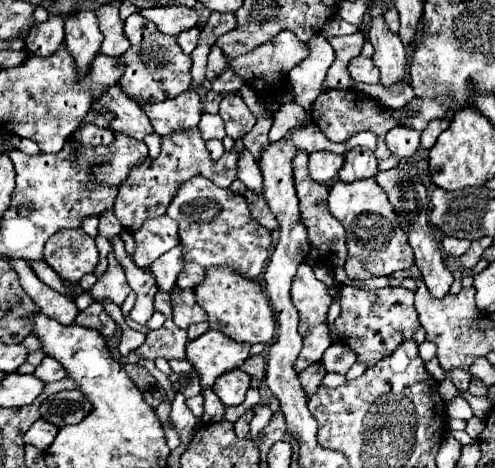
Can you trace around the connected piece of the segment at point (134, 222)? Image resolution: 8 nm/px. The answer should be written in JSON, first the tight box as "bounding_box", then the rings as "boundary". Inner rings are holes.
{"bounding_box":[115,128,243,232],"boundary":[[[191,128],[185,132],[173,132],[161,138],[161,154],[157,160],[145,160],[145,164],[137,166],[131,172],[131,178],[121,186],[115,198],[115,216],[119,222],[129,230],[135,232],[147,218],[159,218],[165,214],[171,198],[175,196],[177,188],[193,176],[205,176],[213,180],[221,188],[229,188],[231,182],[237,178],[237,158],[239,150],[243,150],[243,140],[235,142],[231,152],[225,152],[221,160],[213,162],[209,158],[209,150],[205,148],[205,140],[199,134],[199,128]]]}

